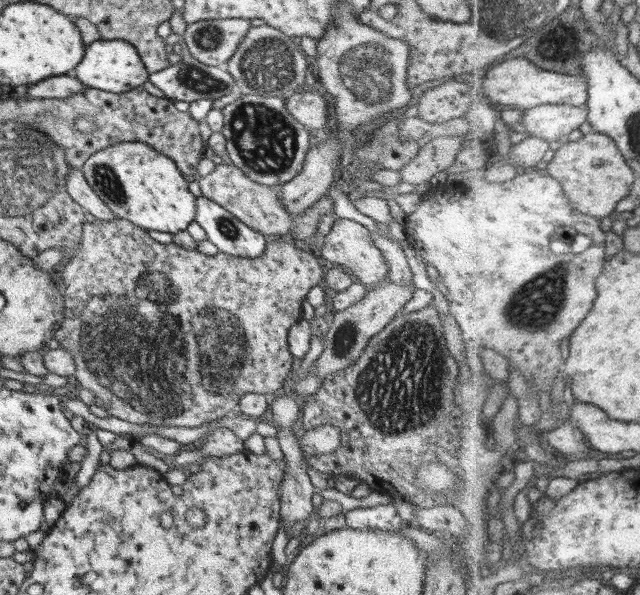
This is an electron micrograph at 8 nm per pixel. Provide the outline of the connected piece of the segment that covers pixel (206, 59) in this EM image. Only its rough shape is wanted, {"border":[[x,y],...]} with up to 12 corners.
{"border":[[249,19],[186,25],[189,57],[224,67],[249,30]]}

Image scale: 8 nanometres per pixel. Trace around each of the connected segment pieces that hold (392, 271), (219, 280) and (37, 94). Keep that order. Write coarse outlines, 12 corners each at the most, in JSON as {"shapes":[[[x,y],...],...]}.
{"shapes":[[[370,232],[374,245],[386,258],[387,279],[404,286],[411,271],[399,245]],[[83,222],[53,332],[131,424],[196,427],[291,368],[324,264]],[[71,76],[23,86],[24,98],[62,99],[83,91]]]}

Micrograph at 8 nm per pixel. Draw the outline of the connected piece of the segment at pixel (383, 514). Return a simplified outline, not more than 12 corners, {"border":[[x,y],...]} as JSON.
{"border":[[393,505],[345,511],[351,530],[397,532],[405,524]]}

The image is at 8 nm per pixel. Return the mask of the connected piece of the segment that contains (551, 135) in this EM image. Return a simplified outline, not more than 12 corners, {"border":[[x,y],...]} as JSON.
{"border":[[587,104],[522,111],[528,136],[553,142],[588,121]]}

